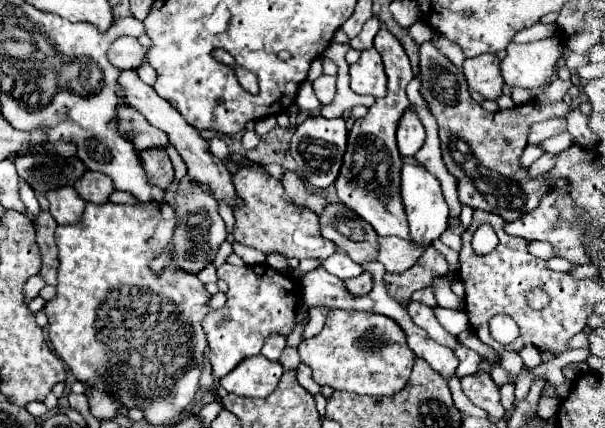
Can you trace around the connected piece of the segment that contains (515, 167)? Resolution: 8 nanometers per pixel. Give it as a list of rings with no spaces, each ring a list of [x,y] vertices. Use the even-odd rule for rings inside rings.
[[[424,42],[420,46],[420,70],[422,70],[422,90],[420,92],[428,100],[428,104],[432,108],[432,114],[434,114],[434,118],[438,122],[438,128],[440,128],[440,148],[442,148],[444,164],[448,168],[448,172],[458,182],[460,202],[470,206],[472,210],[486,210],[486,212],[498,214],[506,222],[518,220],[522,214],[534,210],[536,204],[540,202],[540,198],[544,194],[548,194],[548,190],[552,190],[554,184],[544,182],[542,178],[526,180],[526,170],[520,166],[520,156],[522,156],[522,152],[526,148],[526,136],[528,136],[530,124],[540,122],[540,120],[548,120],[548,118],[566,116],[572,108],[578,108],[582,102],[588,102],[588,98],[584,94],[580,94],[578,98],[572,100],[572,104],[566,104],[562,100],[560,102],[532,100],[532,102],[528,102],[524,106],[514,106],[510,110],[500,110],[500,112],[490,114],[478,102],[472,100],[464,74],[432,42]]]

